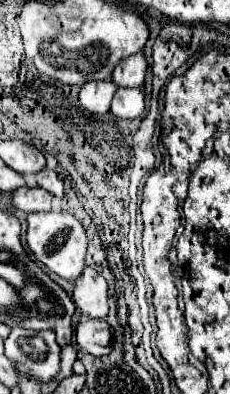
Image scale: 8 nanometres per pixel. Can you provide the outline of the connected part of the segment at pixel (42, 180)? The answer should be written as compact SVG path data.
M42 170L36 174L36 184L48 192L52 192L56 198L62 198L64 196L64 186L62 186L62 180L56 176L56 172L48 172L48 170Z

